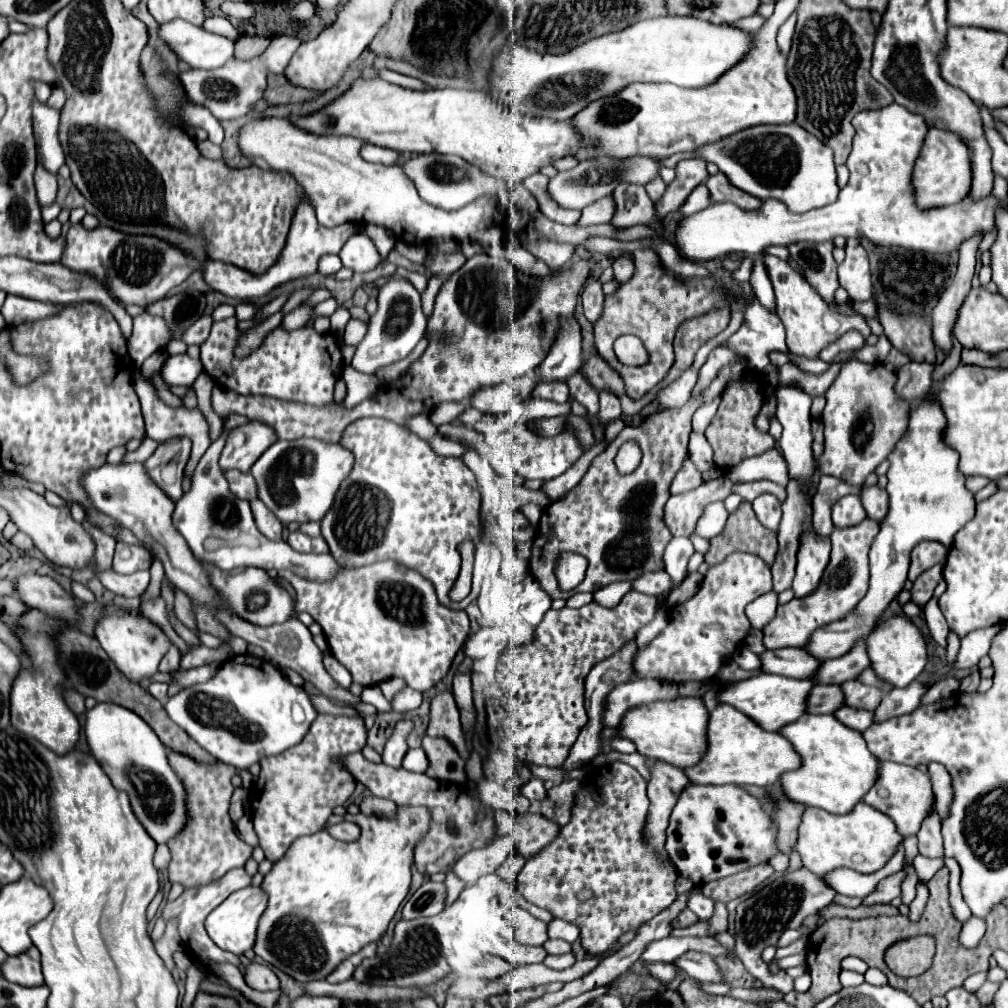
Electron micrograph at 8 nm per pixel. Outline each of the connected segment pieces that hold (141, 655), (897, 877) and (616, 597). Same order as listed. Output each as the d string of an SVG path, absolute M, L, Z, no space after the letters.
M136 614L104 616L96 626L96 638L110 656L110 660L116 664L116 668L132 682L152 678L158 672L158 664L170 646L170 638L156 624Z
M896 872L896 874L890 874L886 876L884 880L880 880L874 888L872 894L868 894L862 904L864 906L872 906L872 904L888 904L892 902L896 896L900 896L900 884L902 884L902 878L904 878L904 872Z
M630 582L610 584L608 588L602 588L600 592L596 592L596 594L594 594L594 600L596 600L600 606L604 606L604 608L614 608L628 590L632 590L632 584L630 584Z

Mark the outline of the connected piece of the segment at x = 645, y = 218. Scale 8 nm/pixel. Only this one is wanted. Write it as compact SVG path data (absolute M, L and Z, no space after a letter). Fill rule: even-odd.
M620 182L618 188L612 192L616 210L612 216L612 226L618 230L636 226L636 224L655 223L656 229L663 231L663 225L652 216L652 200L648 198L646 190L640 184Z

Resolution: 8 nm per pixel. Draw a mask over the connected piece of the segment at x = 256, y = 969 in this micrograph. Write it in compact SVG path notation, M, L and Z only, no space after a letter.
M256 962L244 968L244 980L254 990L278 990L280 988L276 974L268 966L256 964Z

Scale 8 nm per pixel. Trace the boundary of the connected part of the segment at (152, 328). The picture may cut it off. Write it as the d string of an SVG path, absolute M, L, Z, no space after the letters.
M148 312L134 318L134 330L128 340L128 354L134 360L134 366L140 368L142 362L160 350L168 340L168 326L160 316Z

